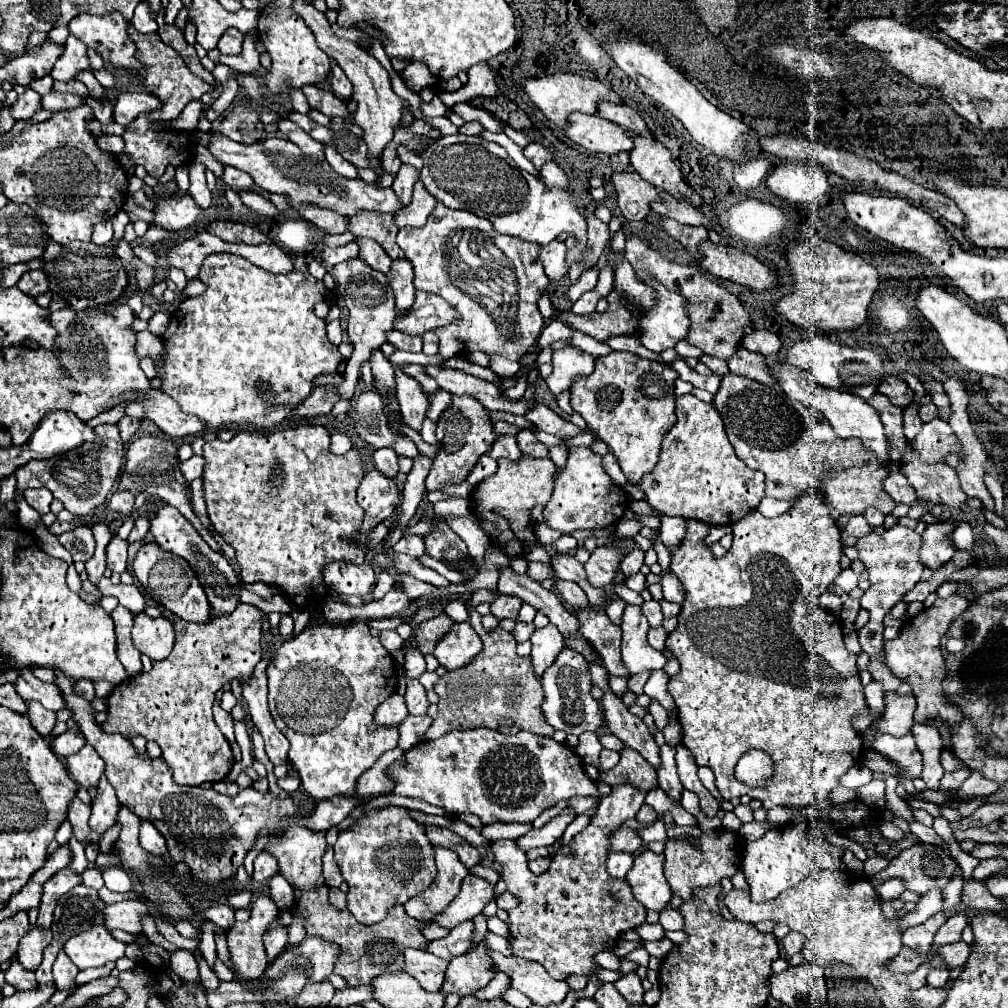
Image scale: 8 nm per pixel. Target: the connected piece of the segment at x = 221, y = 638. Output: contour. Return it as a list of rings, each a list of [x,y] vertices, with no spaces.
[[[241,603],[231,615],[223,615],[211,619],[209,623],[187,623],[183,619],[175,619],[175,645],[167,659],[155,661],[149,673],[139,673],[135,677],[125,679],[123,683],[115,685],[113,693],[107,699],[107,721],[103,723],[103,731],[107,733],[121,733],[123,737],[131,739],[141,735],[145,739],[157,741],[161,747],[161,757],[171,767],[174,781],[179,785],[201,785],[205,781],[221,781],[229,775],[233,767],[231,745],[221,735],[213,721],[213,699],[215,693],[229,683],[231,679],[247,681],[255,665],[261,659],[261,625],[265,613],[253,605]]]

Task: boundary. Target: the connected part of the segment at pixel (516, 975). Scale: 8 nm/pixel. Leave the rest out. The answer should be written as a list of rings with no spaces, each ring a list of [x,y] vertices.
[[[489,951],[491,965],[495,971],[503,971],[509,975],[509,987],[521,991],[535,1005],[553,1005],[561,1003],[569,993],[569,985],[557,979],[551,979],[545,973],[545,967],[519,957],[505,957],[501,953]]]

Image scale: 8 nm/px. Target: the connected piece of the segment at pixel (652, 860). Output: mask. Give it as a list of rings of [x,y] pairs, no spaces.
[[[645,849],[635,857],[635,863],[627,873],[627,881],[633,889],[633,897],[641,905],[657,913],[669,907],[669,901],[673,895],[663,875],[663,861],[665,861],[663,855],[657,855]]]

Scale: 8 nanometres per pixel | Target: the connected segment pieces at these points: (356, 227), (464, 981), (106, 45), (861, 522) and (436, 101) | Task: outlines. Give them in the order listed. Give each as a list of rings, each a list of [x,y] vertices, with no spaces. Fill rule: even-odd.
[[[387,213],[387,215],[359,215],[359,219],[349,219],[349,231],[355,237],[365,237],[377,241],[385,253],[391,259],[403,259],[403,251],[395,243],[395,237],[399,233],[399,227],[395,225],[395,215],[397,213]]]
[[[479,943],[471,953],[461,955],[461,957],[455,957],[449,963],[447,971],[445,971],[445,981],[443,981],[443,985],[441,985],[439,991],[443,995],[457,993],[459,997],[469,997],[469,995],[475,995],[475,991],[483,989],[493,979],[493,975],[495,975],[495,971],[487,971],[487,951],[489,949],[485,947],[485,943]]]
[[[81,13],[69,23],[69,31],[87,47],[95,49],[103,61],[125,71],[135,71],[139,67],[139,61],[135,61],[135,43],[131,43],[131,37],[127,35],[127,21],[121,13]]]
[[[853,515],[849,519],[849,523],[845,525],[845,533],[853,535],[853,537],[863,537],[863,535],[871,533],[871,527],[867,525],[867,521],[865,521],[863,515]]]
[[[437,95],[433,97],[431,103],[423,103],[423,101],[421,101],[419,107],[421,107],[421,113],[423,113],[425,117],[445,117],[445,115],[449,113],[449,109],[443,105],[443,101],[441,101]]]

